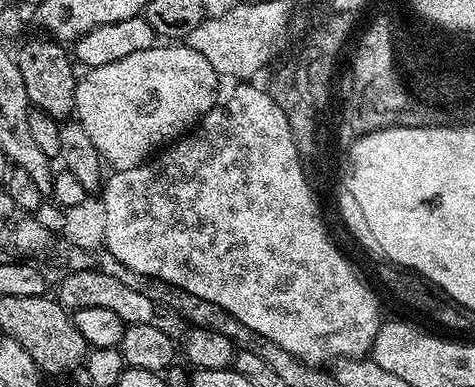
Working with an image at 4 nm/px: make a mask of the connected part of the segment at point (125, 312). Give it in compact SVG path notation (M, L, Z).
M97 267L69 271L69 274L62 279L57 293L55 292L55 299L70 311L76 311L83 307L104 307L106 311L115 311L115 315L119 315L119 319L123 319L126 325L159 327L159 331L170 335L182 332L183 320L175 311L171 311L171 307L167 307L163 303L154 303L151 299L147 299L147 295L143 295L139 291L131 291L131 287L119 283L119 279L111 279L111 275L101 272Z

